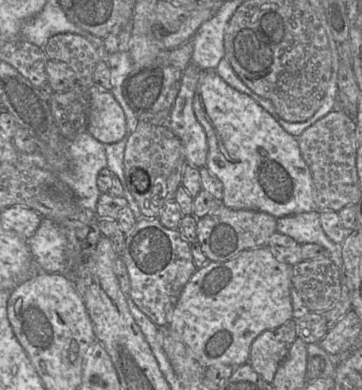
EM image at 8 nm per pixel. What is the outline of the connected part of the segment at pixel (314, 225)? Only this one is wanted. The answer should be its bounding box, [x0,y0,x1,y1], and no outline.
[276,211,344,274]

